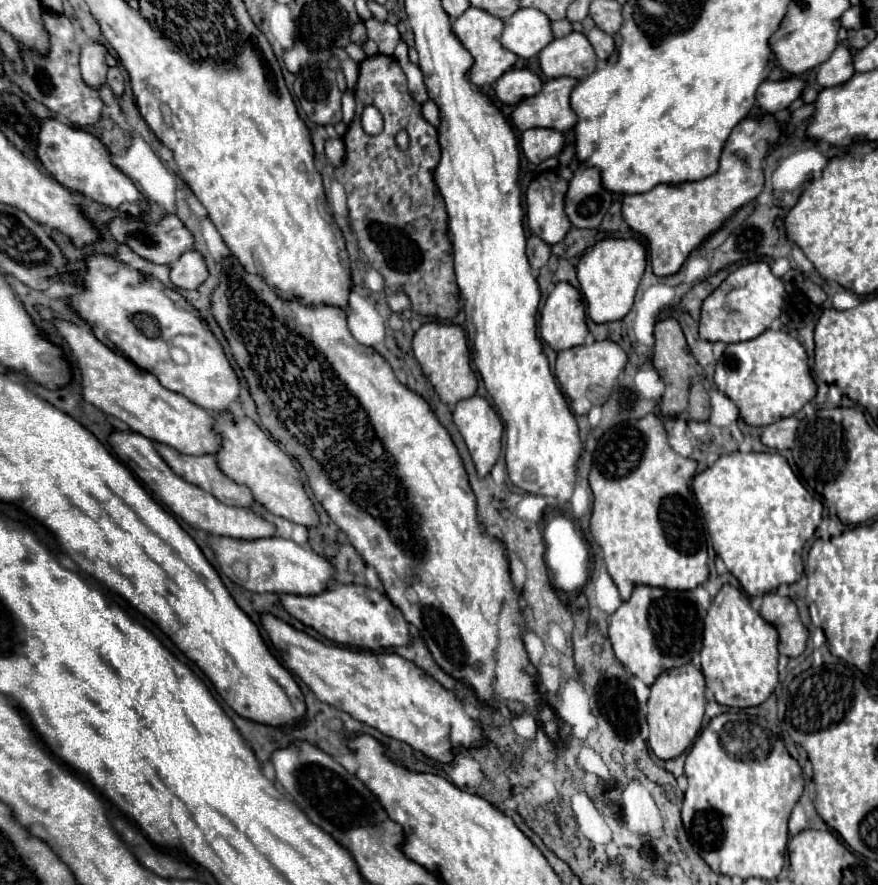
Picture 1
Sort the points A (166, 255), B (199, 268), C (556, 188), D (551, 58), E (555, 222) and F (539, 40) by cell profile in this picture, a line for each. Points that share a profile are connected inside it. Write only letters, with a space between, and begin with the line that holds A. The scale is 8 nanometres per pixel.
A
B
C E
D
F

